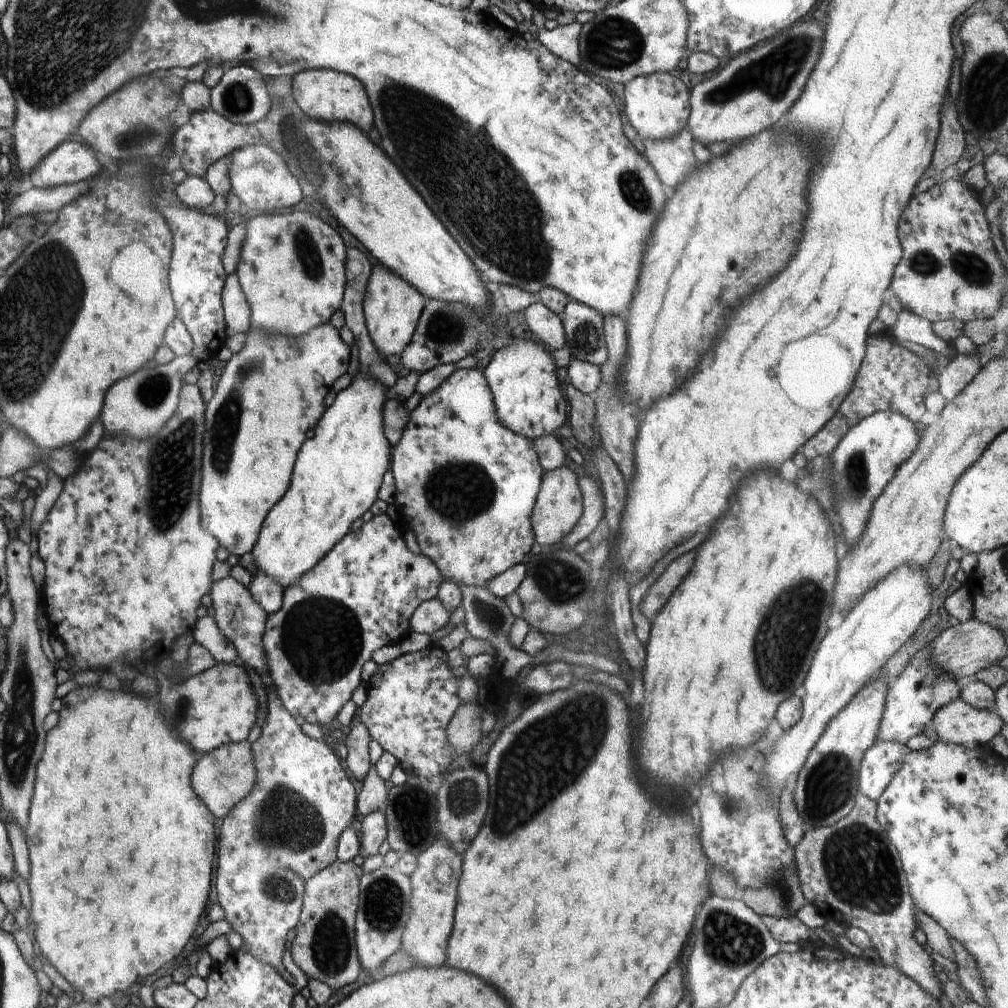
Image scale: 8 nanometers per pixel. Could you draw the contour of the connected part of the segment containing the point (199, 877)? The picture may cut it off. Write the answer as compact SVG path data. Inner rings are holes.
M84 686L72 690L61 700L58 724L50 730L50 734L46 734L46 754L42 754L42 766L38 766L36 777L38 790L33 790L34 810L29 810L28 828L25 831L30 860L27 882L32 900L29 912L34 922L33 944L38 956L47 959L74 990L82 993L84 1000L96 1002L98 1007L101 998L112 999L115 993L131 989L139 980L153 975L168 963L172 964L194 937L199 920L208 908L214 844L218 836L214 828L215 817L190 786L190 774L199 756L194 756L192 748L164 726L160 702L156 698L136 692L110 692L102 690L100 686Z

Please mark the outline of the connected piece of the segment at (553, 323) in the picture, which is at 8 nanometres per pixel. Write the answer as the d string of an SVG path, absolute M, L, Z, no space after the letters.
M541 301L530 304L524 310L524 316L529 330L546 344L550 352L566 347L563 320L548 310Z

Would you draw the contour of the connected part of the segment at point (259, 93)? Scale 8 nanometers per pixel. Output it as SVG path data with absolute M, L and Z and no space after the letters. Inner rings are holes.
M244 64L234 65L226 70L220 82L211 90L211 108L234 124L254 125L266 117L272 103L262 74Z

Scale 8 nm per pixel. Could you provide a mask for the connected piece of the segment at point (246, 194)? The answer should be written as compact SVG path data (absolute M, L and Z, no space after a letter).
M265 141L233 151L230 154L228 178L231 191L241 204L260 212L274 212L297 205L306 192L305 185L290 168L287 158L273 150Z

